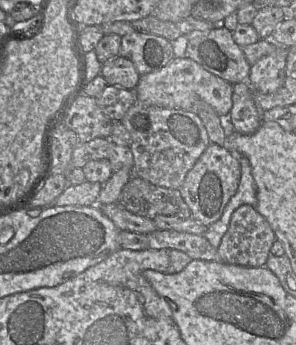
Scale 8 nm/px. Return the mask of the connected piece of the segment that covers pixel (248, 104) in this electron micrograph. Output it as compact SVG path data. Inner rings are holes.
M248 82L233 85L232 108L229 118L236 132L249 135L261 125L261 111L257 108L253 90Z

